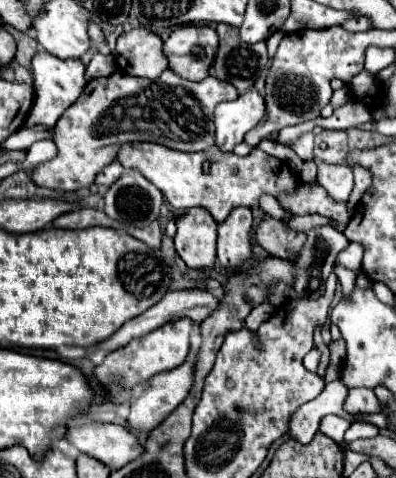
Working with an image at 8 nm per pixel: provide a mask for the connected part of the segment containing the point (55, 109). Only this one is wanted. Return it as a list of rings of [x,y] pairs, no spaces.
[[[37,52],[31,60],[31,68],[35,72],[33,84],[35,84],[35,102],[31,106],[31,112],[25,120],[25,128],[29,126],[55,126],[55,122],[59,120],[59,116],[79,98],[79,94],[83,92],[87,80],[85,80],[85,64],[79,58],[55,58],[47,52]]]

